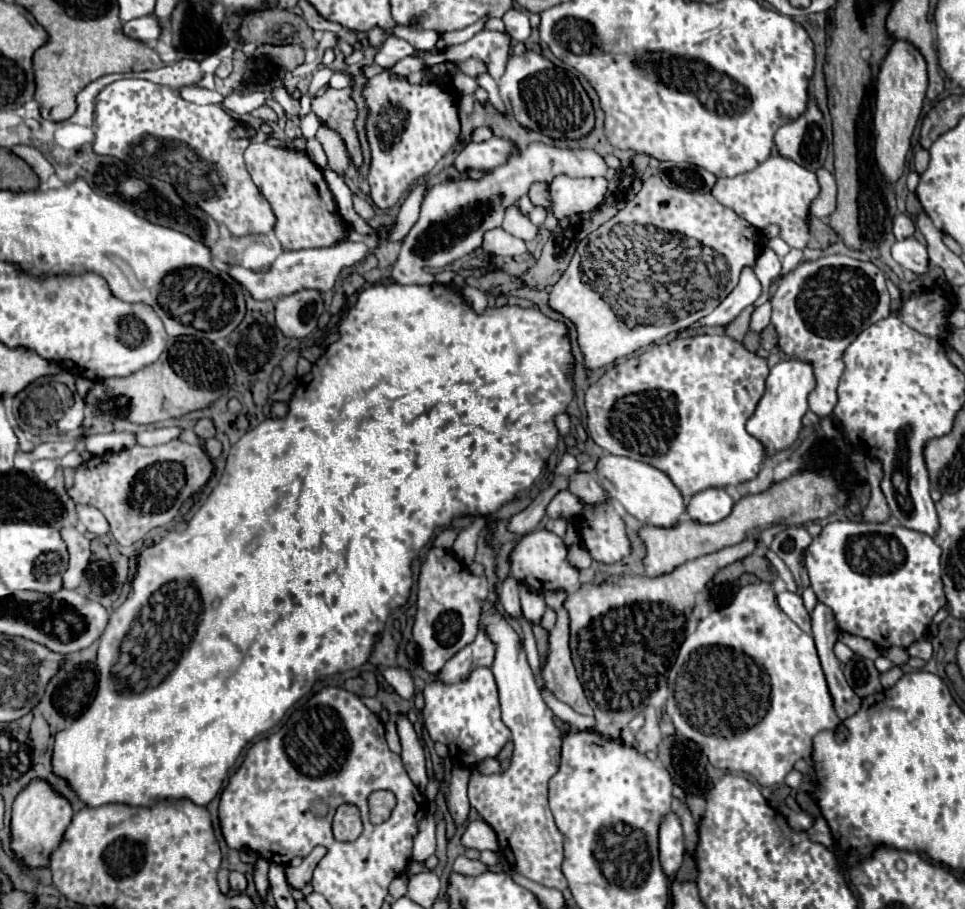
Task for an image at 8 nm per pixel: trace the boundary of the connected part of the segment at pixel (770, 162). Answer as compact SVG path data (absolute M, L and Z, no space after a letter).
M776 154L748 174L740 174L736 178L718 178L718 182L714 184L712 196L720 204L732 208L756 230L764 230L764 226L776 224L780 228L780 238L788 246L806 248L810 240L808 210L812 200L818 196L818 192L820 192L820 186L814 172Z

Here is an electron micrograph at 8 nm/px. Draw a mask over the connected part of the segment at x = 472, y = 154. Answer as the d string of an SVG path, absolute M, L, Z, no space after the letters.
M492 136L486 142L468 142L456 154L454 166L462 174L468 170L490 170L490 168L502 166L508 160L508 156L516 150L518 150L516 144L498 136Z

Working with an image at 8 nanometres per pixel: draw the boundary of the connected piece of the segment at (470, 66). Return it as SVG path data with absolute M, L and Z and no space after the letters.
M470 58L470 60L466 60L466 62L462 62L462 64L460 64L460 70L462 70L464 74L468 74L468 76L472 76L472 78L476 78L478 74L482 74L482 72L486 72L486 66L484 66L482 62L478 62L478 60L474 60L474 58Z

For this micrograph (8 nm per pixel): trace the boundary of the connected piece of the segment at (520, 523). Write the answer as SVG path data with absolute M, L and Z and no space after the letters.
M556 476L554 482L552 482L552 486L550 486L548 490L540 492L522 512L514 514L514 516L508 520L508 532L512 532L512 534L532 532L532 530L538 526L538 522L546 516L546 506L548 506L548 502L554 498L554 494L560 492L560 490L566 490L566 488L568 488L566 478L564 478L564 476Z

